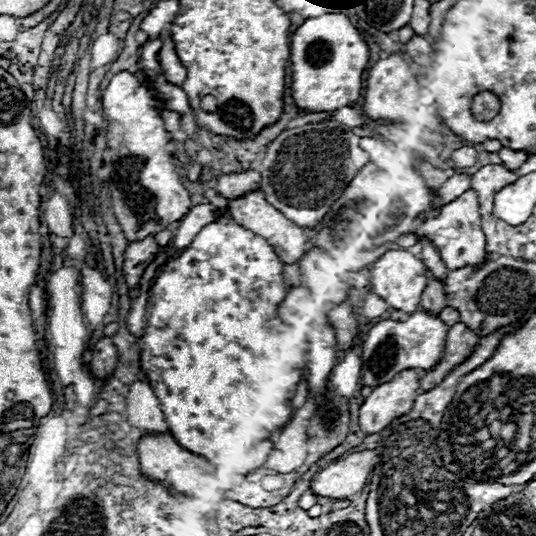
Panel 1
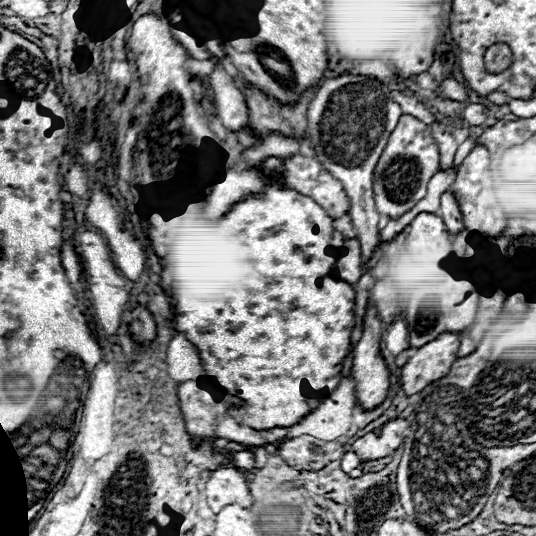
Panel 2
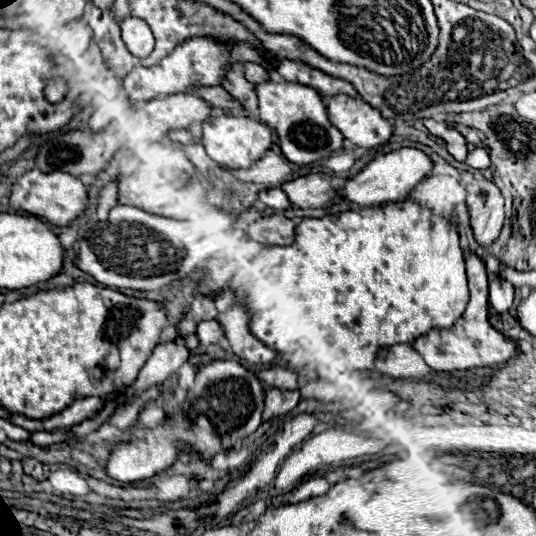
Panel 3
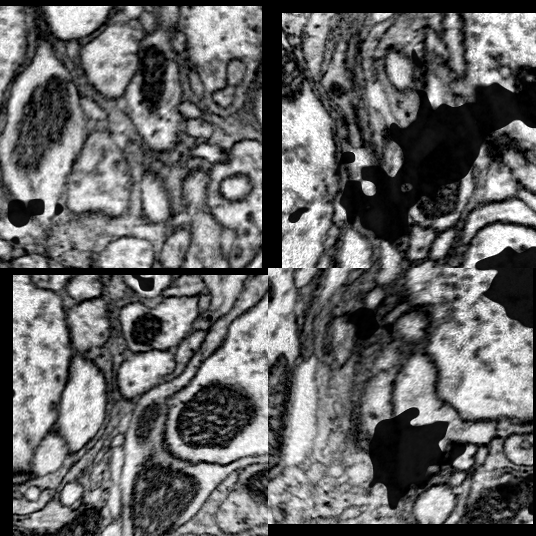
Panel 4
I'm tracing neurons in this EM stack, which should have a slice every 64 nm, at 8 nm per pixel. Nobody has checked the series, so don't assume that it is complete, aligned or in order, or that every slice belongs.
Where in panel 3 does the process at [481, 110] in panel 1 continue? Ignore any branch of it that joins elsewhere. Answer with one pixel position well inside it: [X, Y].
[56, 90]

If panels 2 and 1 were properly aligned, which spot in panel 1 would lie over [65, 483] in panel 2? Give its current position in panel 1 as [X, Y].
[8, 522]

